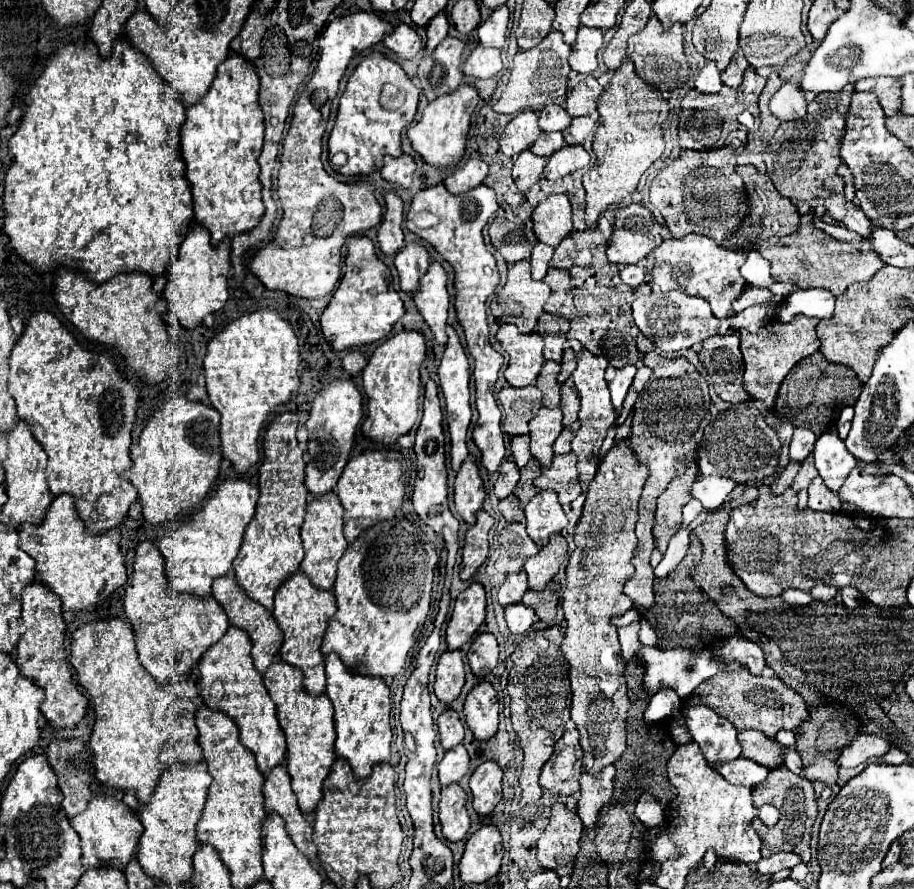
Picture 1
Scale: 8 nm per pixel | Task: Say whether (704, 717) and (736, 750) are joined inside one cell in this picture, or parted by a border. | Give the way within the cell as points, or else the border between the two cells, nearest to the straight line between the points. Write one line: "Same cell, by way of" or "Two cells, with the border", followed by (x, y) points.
Same cell, by way of (720, 736)

